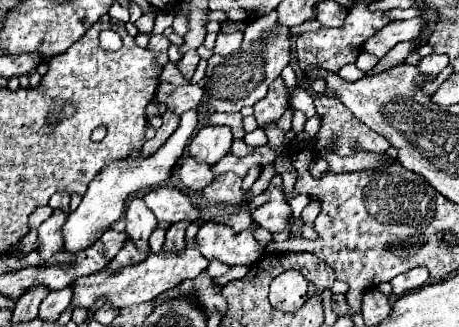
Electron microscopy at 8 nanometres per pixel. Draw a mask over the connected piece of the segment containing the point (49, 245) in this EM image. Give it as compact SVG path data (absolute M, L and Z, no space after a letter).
M57 209L47 221L38 227L38 240L41 243L39 255L43 259L49 259L51 255L55 255L57 251L63 249L63 237L61 237L63 223L65 223L65 213Z

